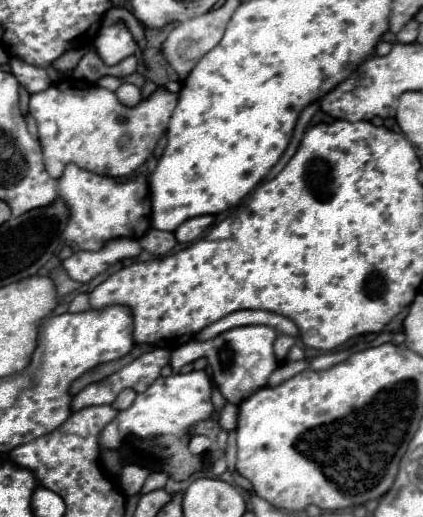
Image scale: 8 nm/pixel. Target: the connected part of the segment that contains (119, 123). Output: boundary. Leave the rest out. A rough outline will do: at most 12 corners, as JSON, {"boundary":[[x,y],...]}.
{"boundary":[[74,77],[30,97],[46,173],[134,173],[176,93],[136,107]]}

